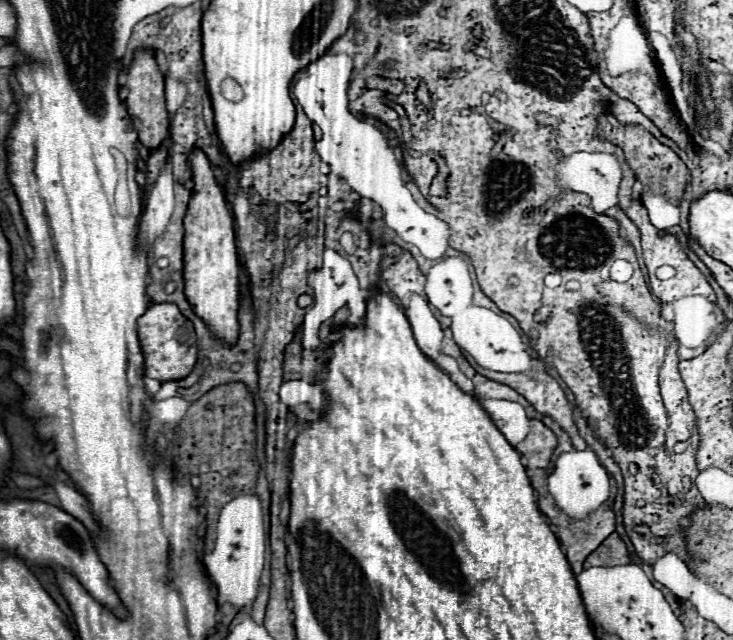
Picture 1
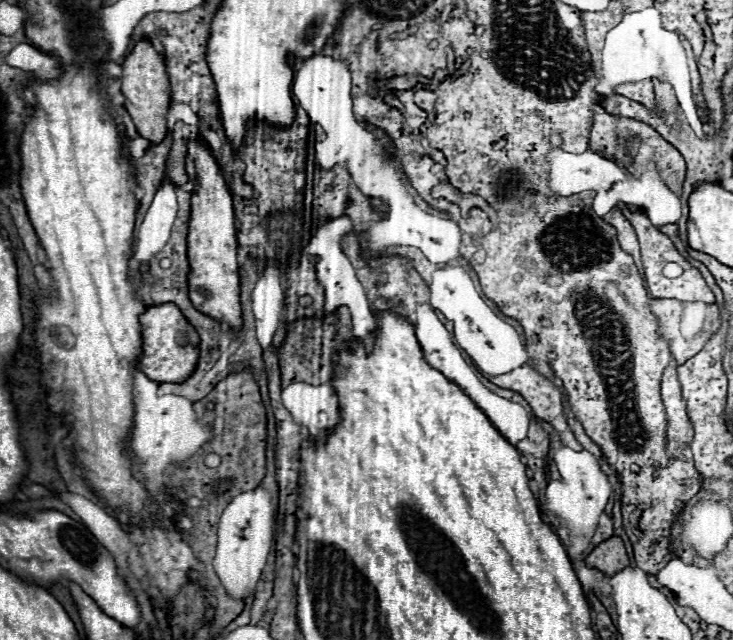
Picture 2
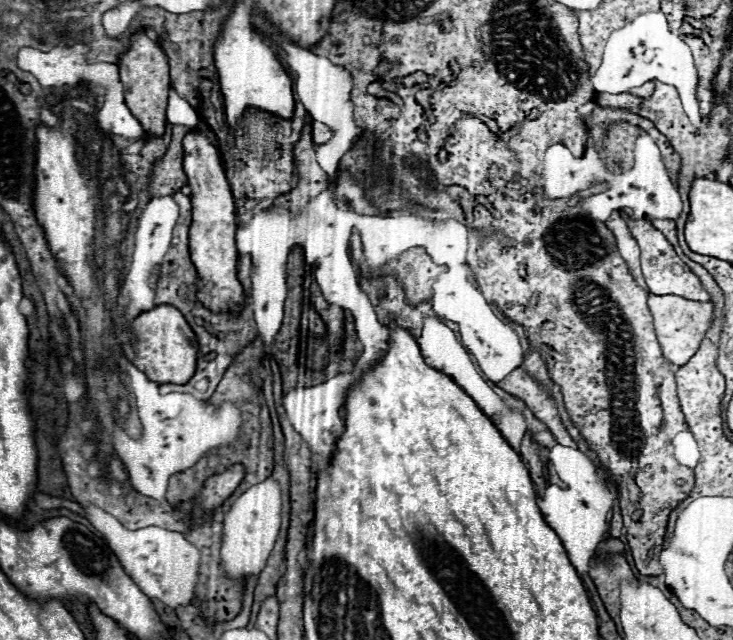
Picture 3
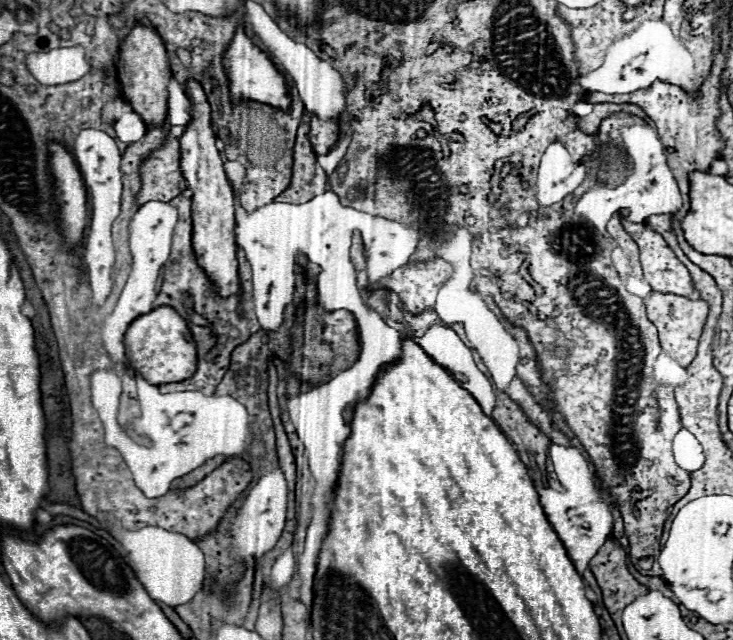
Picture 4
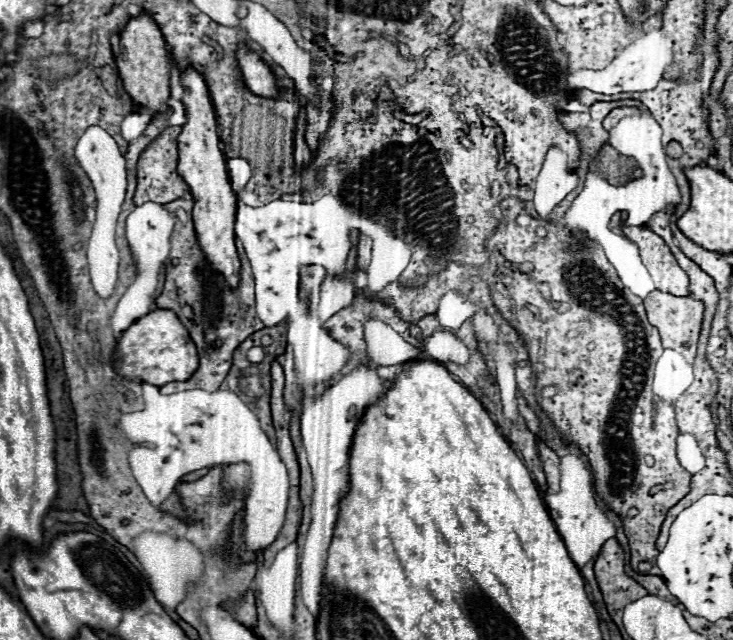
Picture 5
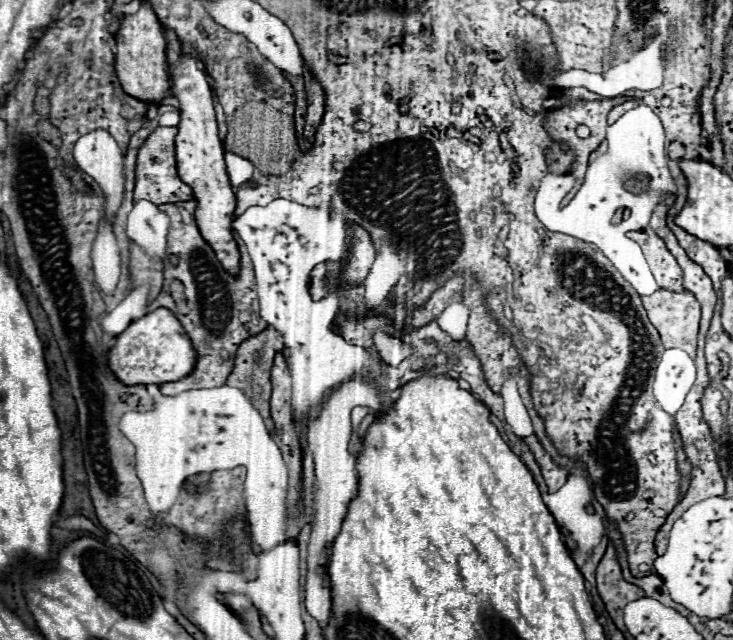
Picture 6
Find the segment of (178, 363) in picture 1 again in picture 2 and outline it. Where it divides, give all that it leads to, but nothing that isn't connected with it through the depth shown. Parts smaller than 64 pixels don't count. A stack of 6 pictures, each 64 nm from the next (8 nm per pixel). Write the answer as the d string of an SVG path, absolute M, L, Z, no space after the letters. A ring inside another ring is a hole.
M174 304L150 306L144 314L140 314L140 330L142 330L142 354L138 360L140 372L144 372L154 382L168 384L182 384L182 380L190 378L198 362L200 338L194 326L182 316L182 312Z

